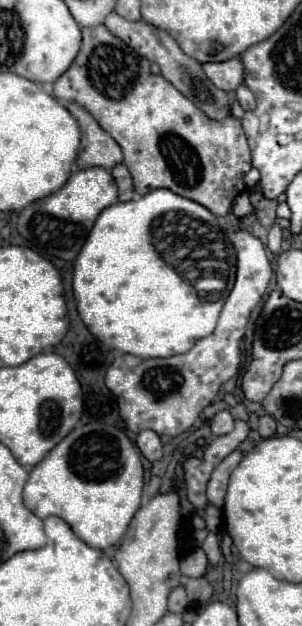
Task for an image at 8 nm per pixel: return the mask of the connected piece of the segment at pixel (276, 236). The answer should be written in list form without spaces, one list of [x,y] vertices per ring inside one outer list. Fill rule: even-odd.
[[[273,224],[271,230],[269,230],[269,244],[267,244],[269,250],[271,250],[273,254],[279,252],[279,248],[281,248],[281,240],[283,240],[283,232],[281,232],[279,224]]]

